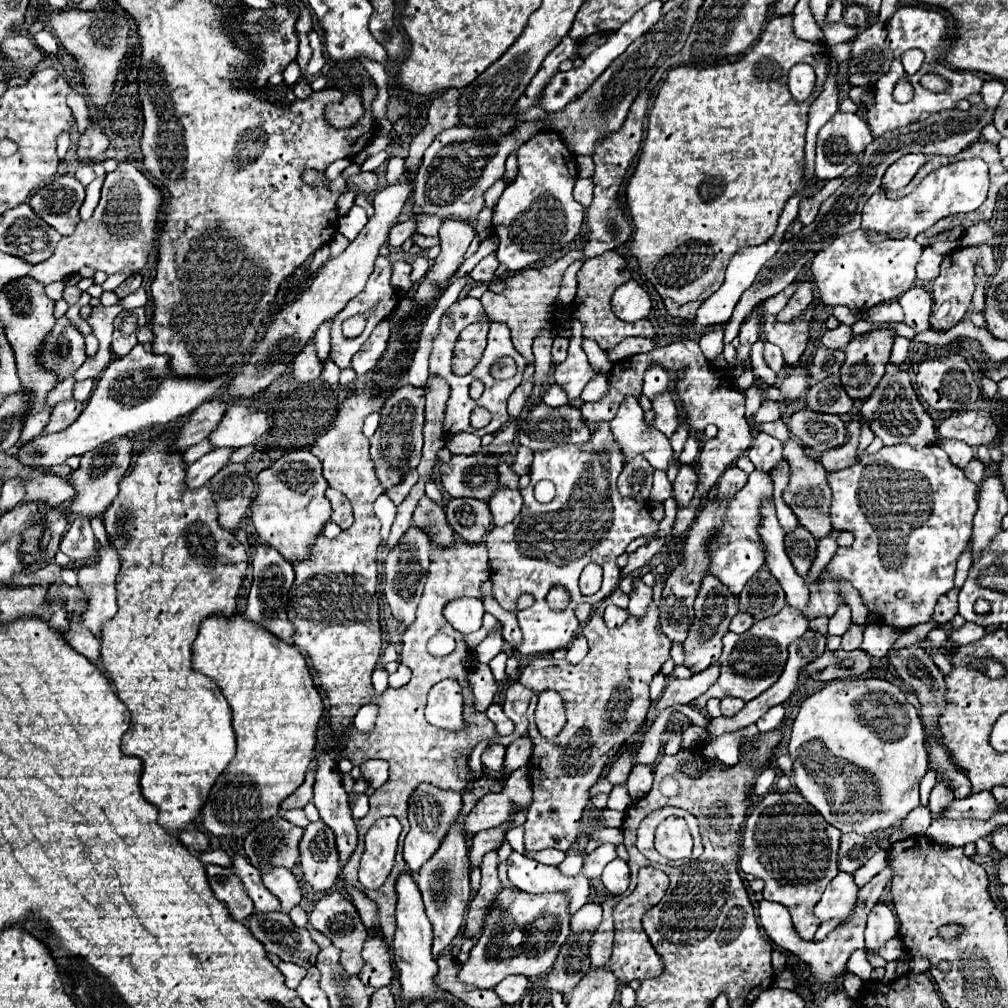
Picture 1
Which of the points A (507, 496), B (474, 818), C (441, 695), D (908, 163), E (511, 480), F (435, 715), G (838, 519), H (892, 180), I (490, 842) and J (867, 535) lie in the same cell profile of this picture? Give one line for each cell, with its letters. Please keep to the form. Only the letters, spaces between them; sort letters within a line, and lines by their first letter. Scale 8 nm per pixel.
A
B
C F
D H
E
G J
I

